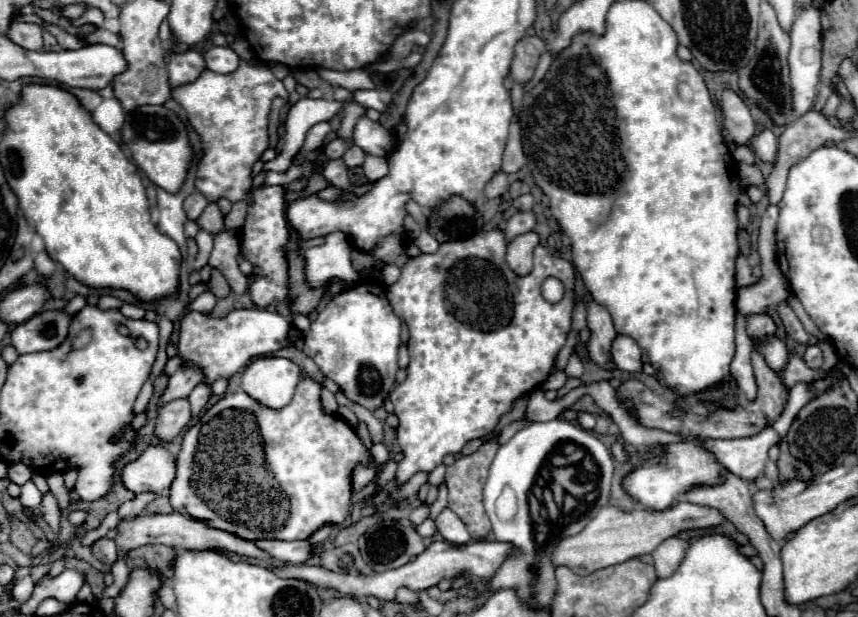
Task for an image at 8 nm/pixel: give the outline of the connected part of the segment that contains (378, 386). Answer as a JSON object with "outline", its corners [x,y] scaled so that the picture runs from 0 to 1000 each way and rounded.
{"outline":[[[418,459],[397,472],[369,511],[353,549],[353,569],[367,585],[381,614],[388,614],[409,650],[437,666],[460,627],[467,517],[458,507],[446,465]]]}

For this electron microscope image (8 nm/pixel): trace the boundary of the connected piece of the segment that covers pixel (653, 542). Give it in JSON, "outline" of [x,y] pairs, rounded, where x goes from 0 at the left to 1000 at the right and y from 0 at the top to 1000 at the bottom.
{"outline":[[[801,812],[784,815],[777,828],[724,828],[719,822],[703,822],[684,854],[670,867],[654,874],[645,893],[645,912],[666,919],[672,932],[689,932],[689,925],[698,925],[703,919],[728,912],[731,906],[759,896],[770,877],[789,867],[791,861],[803,857],[822,857],[843,844],[843,835],[836,825],[808,818]]]}

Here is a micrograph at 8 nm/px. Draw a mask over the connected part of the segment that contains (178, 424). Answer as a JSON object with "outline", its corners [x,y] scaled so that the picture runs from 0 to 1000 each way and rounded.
{"outline":[[[218,643],[216,647],[202,647],[199,653],[195,653],[185,663],[181,705],[190,715],[197,715],[197,712],[206,708],[218,692],[220,682],[223,682],[220,647]]]}

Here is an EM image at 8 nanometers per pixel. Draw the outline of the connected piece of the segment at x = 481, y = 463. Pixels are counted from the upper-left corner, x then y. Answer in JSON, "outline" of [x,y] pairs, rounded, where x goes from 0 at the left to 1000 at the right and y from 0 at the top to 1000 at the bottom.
{"outline":[[[563,724],[565,731],[554,731],[544,741],[535,741],[528,754],[521,757],[521,770],[519,770],[519,783],[523,789],[523,825],[528,831],[533,831],[537,838],[537,844],[544,851],[544,861],[549,864],[551,874],[565,874],[568,864],[572,861],[572,848],[570,838],[563,825],[563,809],[561,809],[561,796],[575,747],[575,731],[568,731],[568,724]]]}

